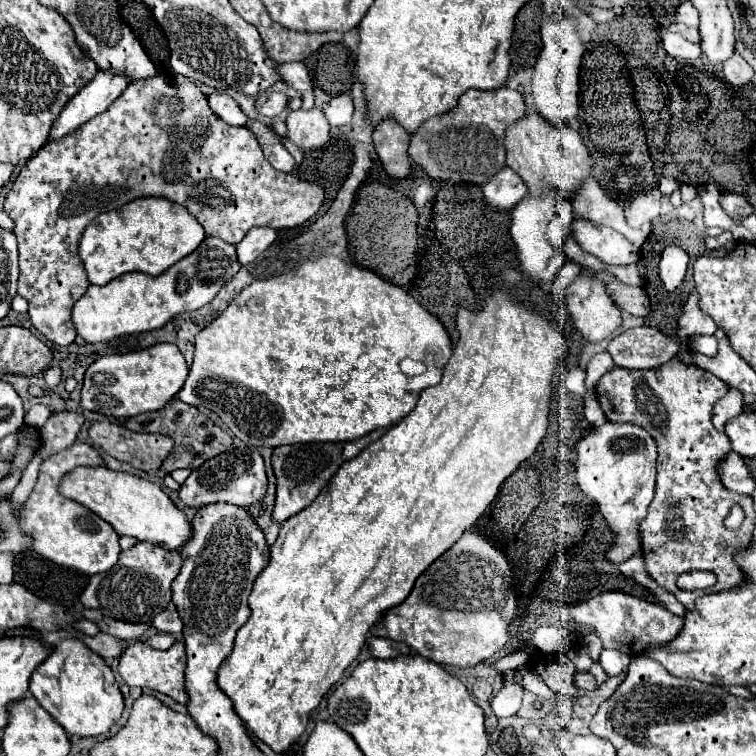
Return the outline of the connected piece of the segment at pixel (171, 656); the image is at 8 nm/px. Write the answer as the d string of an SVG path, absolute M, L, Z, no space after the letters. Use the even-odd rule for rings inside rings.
M179 640L173 648L161 652L151 648L149 644L143 642L133 642L129 646L129 650L125 650L125 654L119 660L119 674L125 680L125 684L129 686L145 686L151 690L157 690L161 694L167 694L169 698L173 698L175 702L185 704L187 702L187 692L185 692L185 680L183 680L183 672L185 672L185 646L183 640Z

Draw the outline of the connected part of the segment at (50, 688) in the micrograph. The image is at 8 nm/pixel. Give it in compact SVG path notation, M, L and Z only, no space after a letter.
M61 640L53 646L51 654L35 668L29 680L29 692L45 708L67 734L99 736L105 734L123 712L123 696L115 682L113 670L87 648L81 640Z

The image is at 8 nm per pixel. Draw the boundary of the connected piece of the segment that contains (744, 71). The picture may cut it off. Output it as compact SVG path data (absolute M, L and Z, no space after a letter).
M735 52L729 60L723 62L723 72L725 72L725 78L733 84L733 86L743 86L743 84L749 84L751 78L753 78L753 68L743 62L743 58Z

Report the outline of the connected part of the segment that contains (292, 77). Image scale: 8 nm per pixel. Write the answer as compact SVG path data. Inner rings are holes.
M285 62L279 64L279 72L283 82L287 82L289 86L293 86L295 90L299 90L302 94L302 108L310 110L314 106L314 93L309 72L305 68L303 62Z

